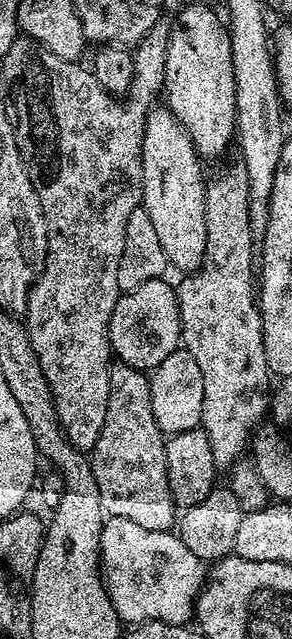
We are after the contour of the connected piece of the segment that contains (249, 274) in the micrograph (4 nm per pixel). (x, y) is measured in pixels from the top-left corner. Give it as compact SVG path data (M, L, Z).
M234 161L227 167L222 167L213 176L209 176L206 185L206 224L208 225L208 245L206 256L197 271L191 271L185 276L181 284L177 284L178 304L180 305L180 319L182 321L182 342L181 346L192 357L196 357L196 365L200 365L200 377L204 377L204 409L202 410L202 422L200 430L208 437L208 445L212 445L212 457L215 468L230 469L247 454L256 432L263 426L268 412L272 407L272 372L268 365L268 357L264 357L264 333L262 332L262 309L260 306L260 291L256 286L256 237L252 233L252 221L250 220L250 194L248 193L248 173L240 161Z

